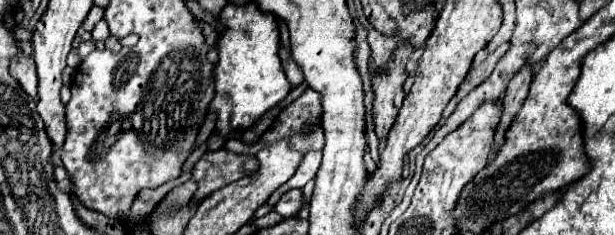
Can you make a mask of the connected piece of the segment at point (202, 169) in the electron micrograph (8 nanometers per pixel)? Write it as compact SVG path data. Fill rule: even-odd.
M209 151L205 153L193 169L193 179L199 189L193 199L205 199L209 193L241 179L259 169L259 161L255 155L237 155L229 151ZM243 165L243 175L241 175Z

